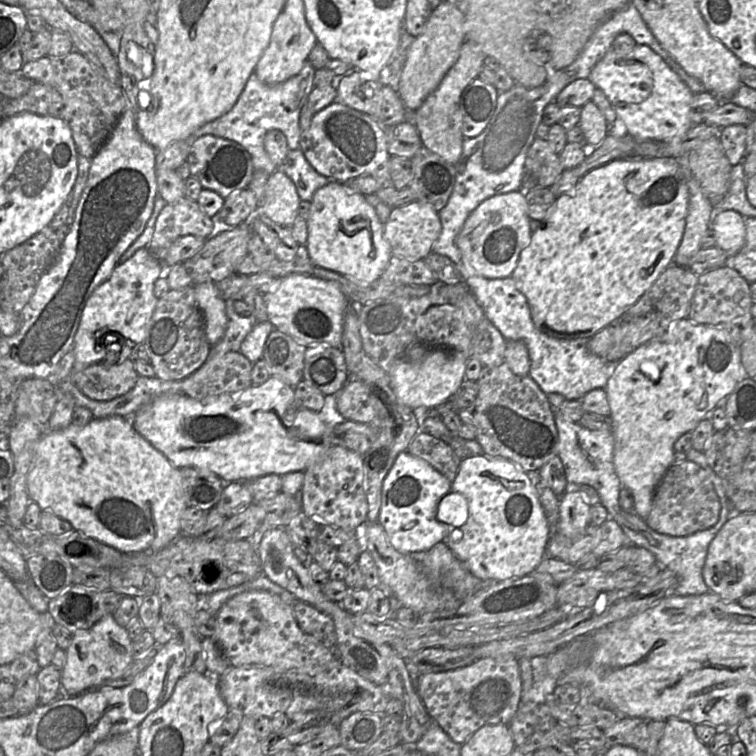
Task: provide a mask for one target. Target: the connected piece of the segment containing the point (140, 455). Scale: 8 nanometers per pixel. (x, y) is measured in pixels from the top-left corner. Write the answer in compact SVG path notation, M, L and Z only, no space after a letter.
M116 415L101 419L93 418L85 426L70 424L63 430L45 431L36 446L33 463L27 476L27 489L30 502L36 502L42 510L51 511L55 515L70 522L74 530L125 554L159 551L171 544L181 536L181 514L187 508L181 470L175 467L161 451L156 449L135 430L131 418Z

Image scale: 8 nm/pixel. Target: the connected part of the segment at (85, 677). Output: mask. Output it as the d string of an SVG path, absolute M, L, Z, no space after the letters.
M113 614L104 616L91 628L79 630L66 649L66 662L61 670L61 687L65 695L76 696L97 689L105 681L121 678L134 661L132 640L126 628L120 626Z

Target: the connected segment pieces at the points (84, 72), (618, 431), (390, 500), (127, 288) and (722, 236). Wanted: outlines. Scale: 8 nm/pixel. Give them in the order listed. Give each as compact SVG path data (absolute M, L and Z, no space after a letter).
M78 51L64 56L48 54L23 63L21 73L28 79L56 89L63 99L59 118L71 129L78 155L92 158L105 143L121 114L127 109L126 96L118 83L100 75Z
M688 318L673 321L665 330L659 328L659 333L657 335L654 335L650 340L636 348L616 364L616 368L609 377L605 387L611 409L611 431L614 436L614 467L622 486L631 489L634 497L633 511L640 518L644 520L647 518L651 511L656 488L667 470L673 465L675 441L684 433L692 432L699 422L705 418L705 415L722 404L726 397L733 391L736 384L747 377L748 376L743 373L739 347L730 340L728 333L724 329L717 329L709 325L691 322Z
M407 451L401 452L382 485L381 507L378 522L384 528L391 545L400 553L413 554L429 550L435 544L445 541L446 528L436 518L439 501L452 489L452 482L425 460Z
M140 248L126 262L118 264L110 277L100 284L87 299L77 332L74 336L73 370L98 363L116 364L131 357L134 349L145 340L147 328L157 304L154 295L156 280L165 267L148 249Z
M722 210L713 219L711 231L714 234L716 245L728 256L735 255L745 244L744 218L735 210Z

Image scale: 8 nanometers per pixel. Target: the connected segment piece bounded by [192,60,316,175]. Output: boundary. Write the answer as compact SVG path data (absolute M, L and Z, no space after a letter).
M306 60L301 71L288 80L267 85L261 82L253 72L235 105L226 114L207 122L192 134L193 139L205 135L213 135L232 140L243 146L251 156L256 171L264 171L269 175L279 169L264 148L264 138L268 131L277 129L286 136L290 150L300 149L300 113L314 85L316 69Z

